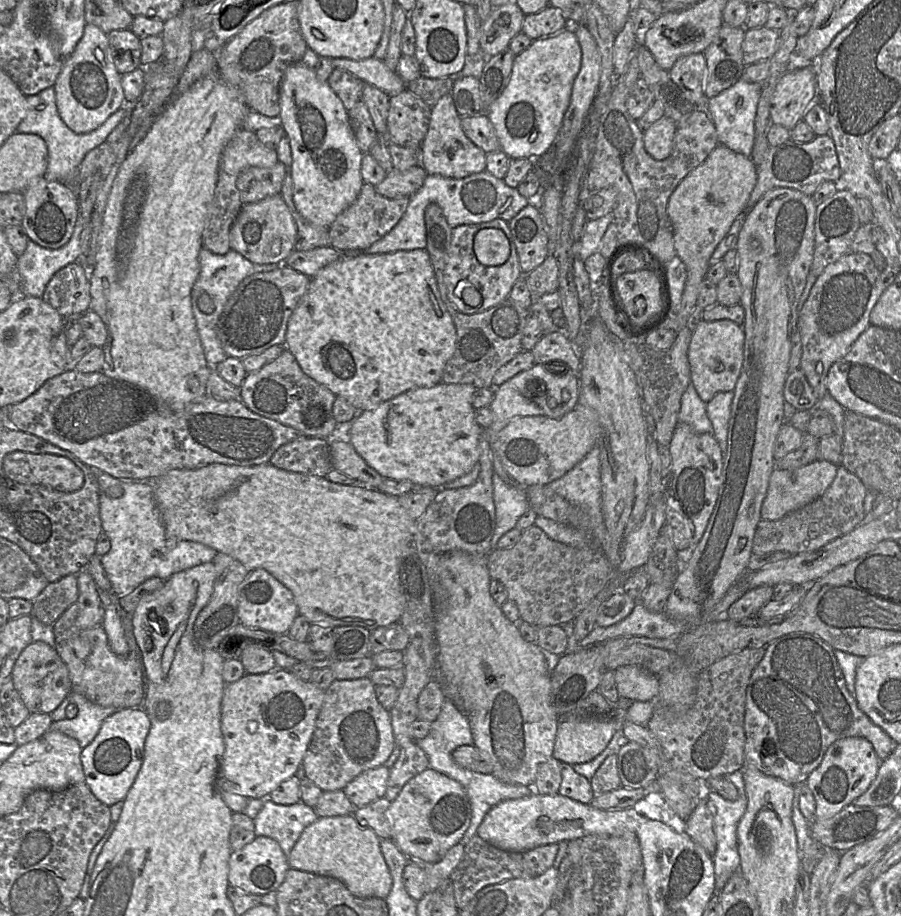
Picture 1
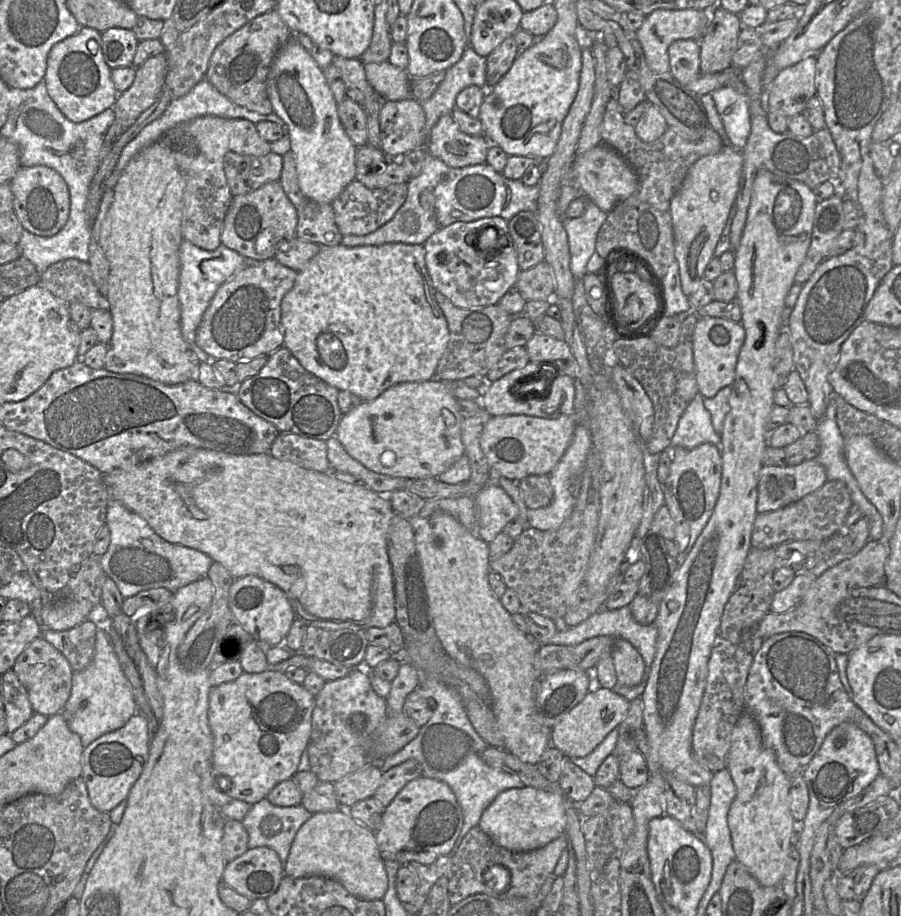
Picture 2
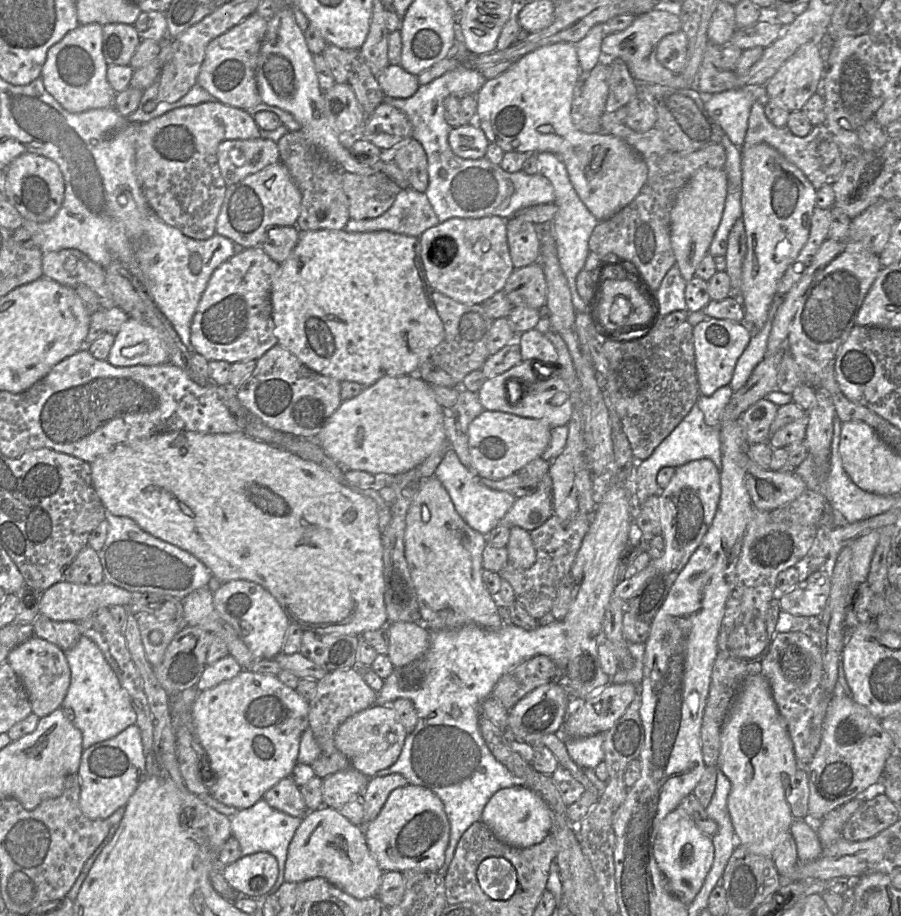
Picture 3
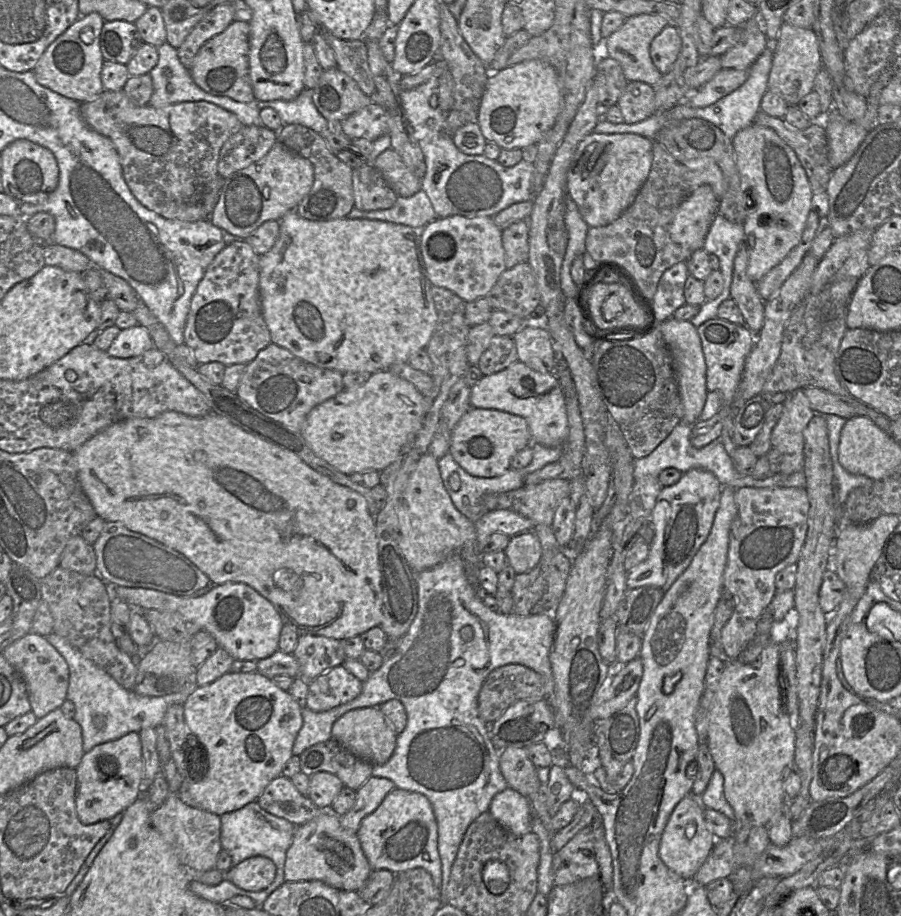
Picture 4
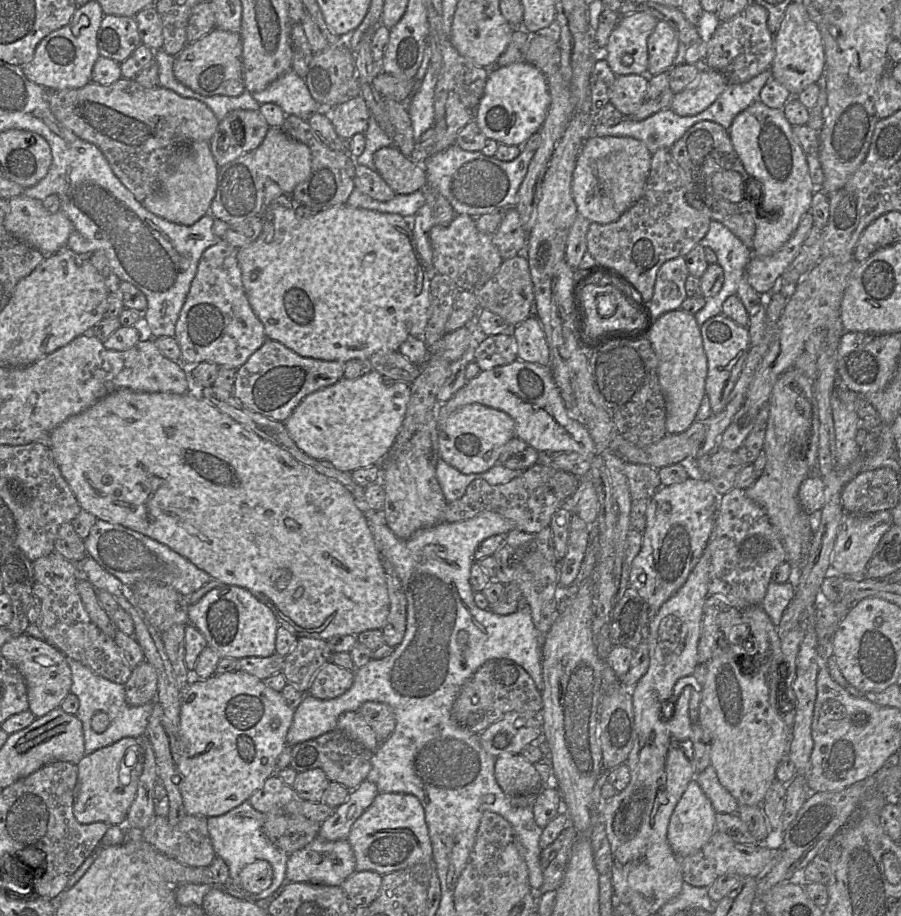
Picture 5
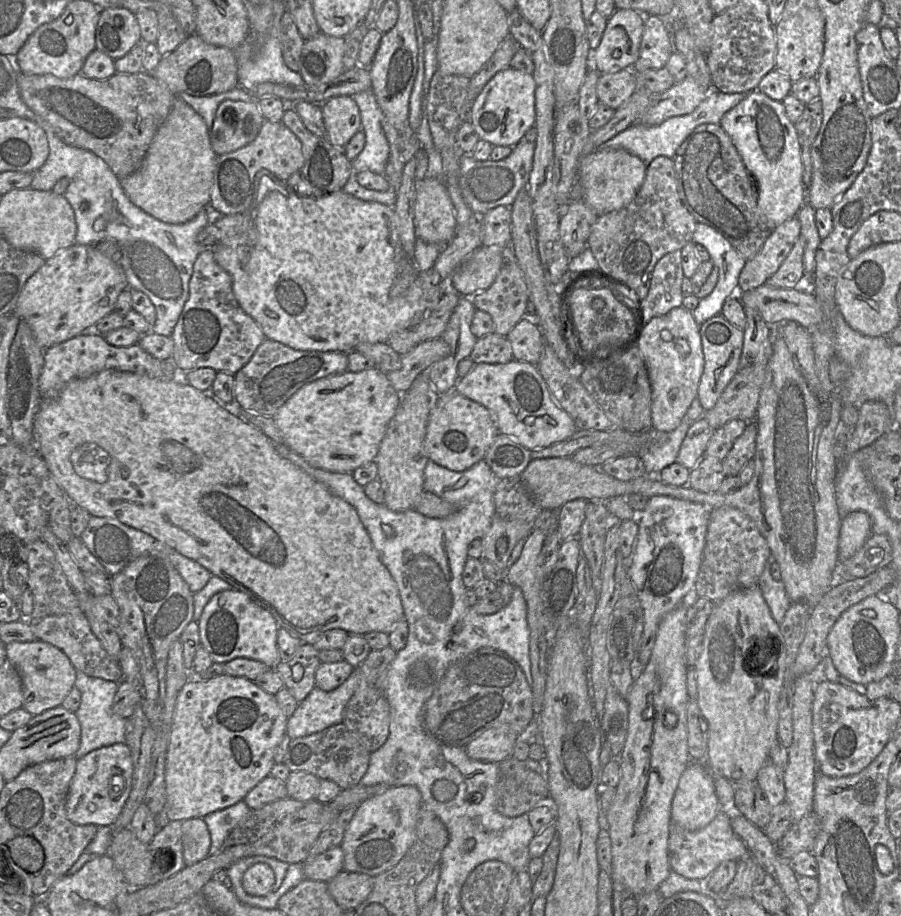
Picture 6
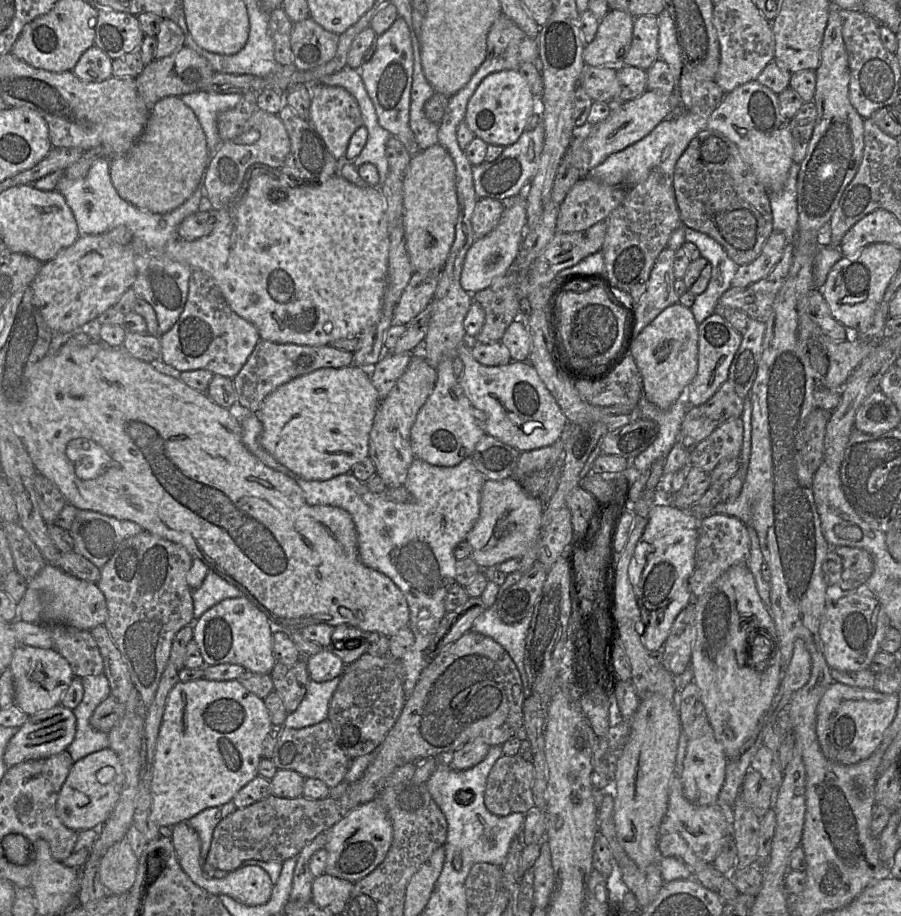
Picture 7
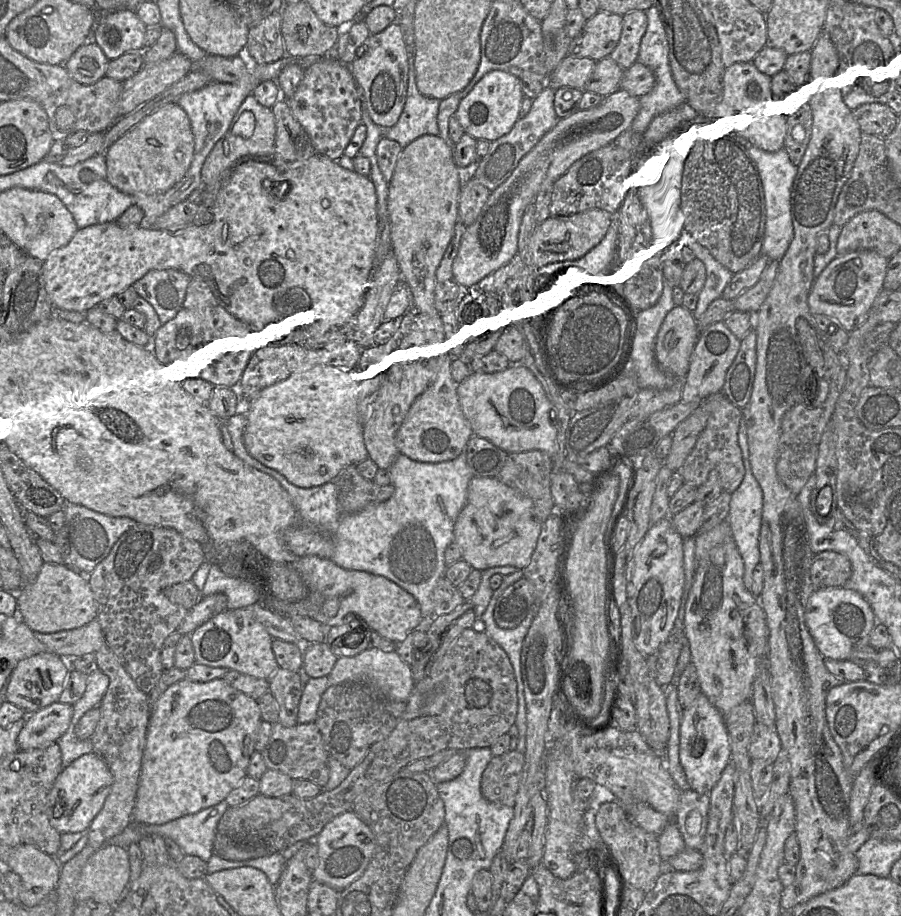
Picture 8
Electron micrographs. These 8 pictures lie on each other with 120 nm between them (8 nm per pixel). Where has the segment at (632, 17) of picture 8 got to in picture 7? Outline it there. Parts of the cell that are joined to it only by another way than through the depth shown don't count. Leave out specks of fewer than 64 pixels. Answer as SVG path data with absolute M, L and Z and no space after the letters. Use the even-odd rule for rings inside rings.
M656 15L634 18L633 36L622 64L647 70L658 57L659 25Z

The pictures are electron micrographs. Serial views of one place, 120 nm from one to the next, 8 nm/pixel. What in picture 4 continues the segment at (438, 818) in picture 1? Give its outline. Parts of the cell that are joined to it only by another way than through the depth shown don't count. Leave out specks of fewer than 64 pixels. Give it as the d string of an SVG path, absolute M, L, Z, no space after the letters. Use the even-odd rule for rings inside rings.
M395 787L379 807L362 820L356 835L372 870L389 870L398 874L423 868L431 875L434 885L441 887L438 826L432 805L423 794Z

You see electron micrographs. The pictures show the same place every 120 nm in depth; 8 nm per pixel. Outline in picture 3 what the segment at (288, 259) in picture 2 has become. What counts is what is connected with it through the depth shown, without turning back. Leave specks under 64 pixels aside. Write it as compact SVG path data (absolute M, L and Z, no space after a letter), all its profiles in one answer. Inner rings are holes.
M293 226L270 228L261 244L266 254L278 264L284 262L292 253L299 240L300 230Z

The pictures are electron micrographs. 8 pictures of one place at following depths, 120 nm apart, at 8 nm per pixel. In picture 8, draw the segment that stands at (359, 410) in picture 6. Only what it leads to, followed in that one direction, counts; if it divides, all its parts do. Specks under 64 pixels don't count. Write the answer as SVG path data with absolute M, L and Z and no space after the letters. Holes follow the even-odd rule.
M316 364L263 388L248 402L243 442L247 452L265 466L277 470L290 483L303 488L331 481L341 469L368 458L361 419L355 404L357 374L352 370Z

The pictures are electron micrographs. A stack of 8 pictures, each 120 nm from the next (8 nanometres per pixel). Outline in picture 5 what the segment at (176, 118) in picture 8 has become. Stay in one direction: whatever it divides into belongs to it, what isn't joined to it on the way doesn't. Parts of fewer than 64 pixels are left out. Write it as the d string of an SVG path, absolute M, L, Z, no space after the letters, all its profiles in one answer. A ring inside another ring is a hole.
M195 141L179 147L162 165L157 188L141 204L165 220L186 226L193 225L209 212L216 195L218 169L209 142Z

